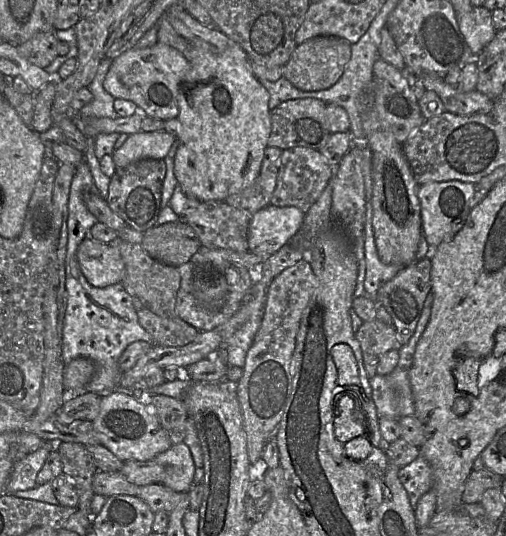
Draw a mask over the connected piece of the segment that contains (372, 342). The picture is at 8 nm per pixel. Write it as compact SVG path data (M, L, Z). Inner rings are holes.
M378 319L364 321L355 336L361 346L363 362L369 379L378 375L377 366L382 356L392 349L399 350L402 346L394 326Z

